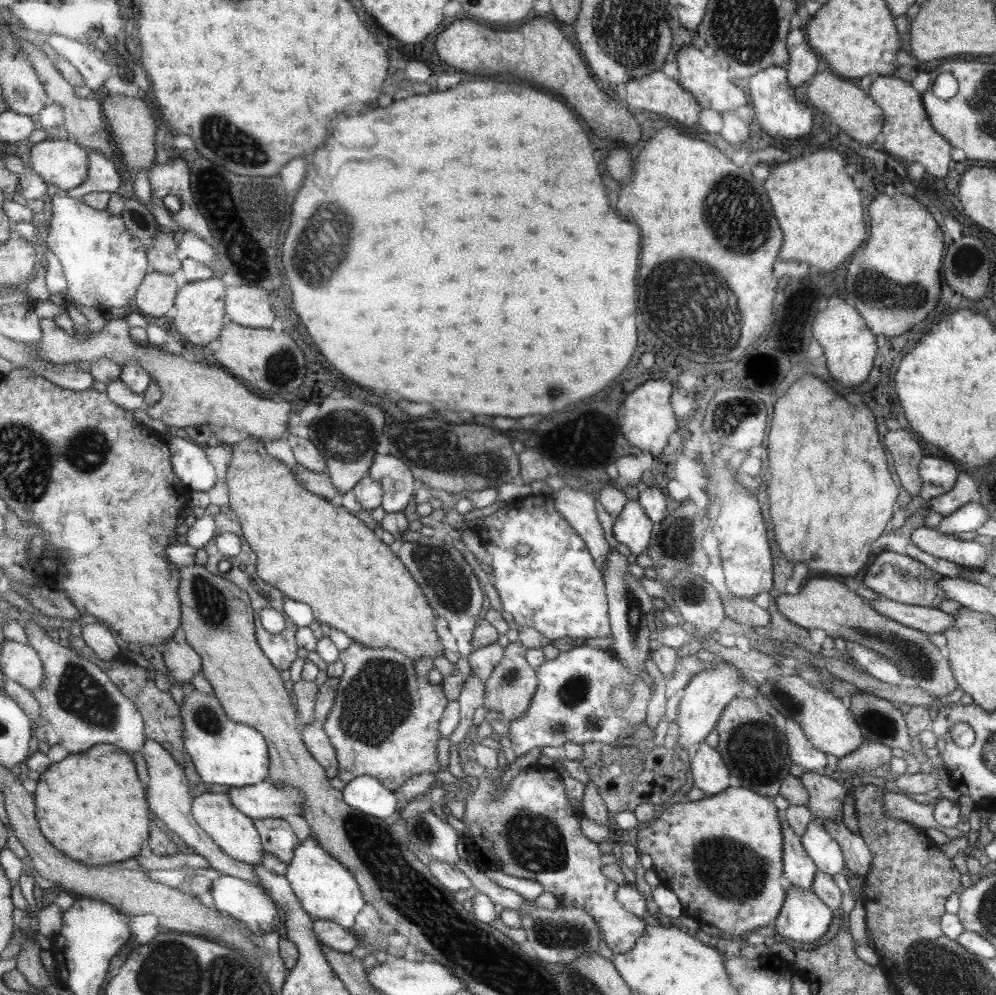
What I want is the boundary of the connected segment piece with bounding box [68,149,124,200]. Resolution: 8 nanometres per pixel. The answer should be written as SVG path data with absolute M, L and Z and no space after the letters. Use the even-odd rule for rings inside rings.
M87 149L91 154L91 173L88 181L83 186L68 191L72 198L84 199L92 192L118 192L122 188L122 174L118 170L118 164L106 153L98 150Z

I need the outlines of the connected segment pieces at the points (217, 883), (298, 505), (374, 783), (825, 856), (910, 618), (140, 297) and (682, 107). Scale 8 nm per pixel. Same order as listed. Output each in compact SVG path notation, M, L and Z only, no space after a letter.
M220 875L212 881L211 893L214 898L215 908L221 913L235 918L252 934L258 937L264 936L268 931L276 931L275 925L282 920L275 902L267 895L262 887L247 879L234 878L232 875Z
M245 438L230 445L232 460L226 470L229 505L236 513L244 541L258 555L258 575L264 582L278 588L286 599L310 606L320 624L348 635L353 642L370 649L384 648L399 651L407 658L435 659L445 649L436 633L434 620L438 616L427 602L419 583L407 566L380 542L364 522L346 510L308 492L288 470L284 462L270 456L258 439Z
M366 774L346 783L343 797L348 806L379 819L390 820L398 806L394 792L384 787L377 778Z
M812 818L801 838L803 847L819 872L834 876L844 870L842 847L818 818Z
M880 596L880 600L872 601L872 607L879 614L902 623L913 630L922 631L927 635L944 633L955 626L955 618L945 614L938 607L911 606L901 602L894 602Z
M152 271L143 278L139 292L133 300L132 309L143 315L162 318L170 308L174 308L176 294L178 286L172 275Z
M662 72L636 78L626 84L626 102L645 112L662 114L686 126L694 126L702 108L695 95Z

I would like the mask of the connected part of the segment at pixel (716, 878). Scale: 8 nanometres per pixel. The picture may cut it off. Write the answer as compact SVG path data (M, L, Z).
M728 787L726 790L719 792L716 796L704 796L700 800L678 802L671 805L664 813L652 821L649 827L638 830L636 842L639 854L649 854L653 859L653 870L659 880L670 890L676 893L681 905L682 912L694 918L700 924L708 924L716 926L722 931L725 937L732 939L740 939L745 932L754 931L760 926L768 926L775 922L776 918L782 912L784 901L787 900L787 888L782 882L783 876L783 826L780 826L780 818L778 818L778 808L766 798L766 795L760 796L756 791L748 789L748 787Z

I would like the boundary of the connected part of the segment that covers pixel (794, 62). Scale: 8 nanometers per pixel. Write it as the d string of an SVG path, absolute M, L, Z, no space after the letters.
M800 28L792 30L788 34L788 50L790 51L790 61L787 69L787 78L792 86L801 86L804 82L809 82L818 72L818 58L810 50L804 32Z

